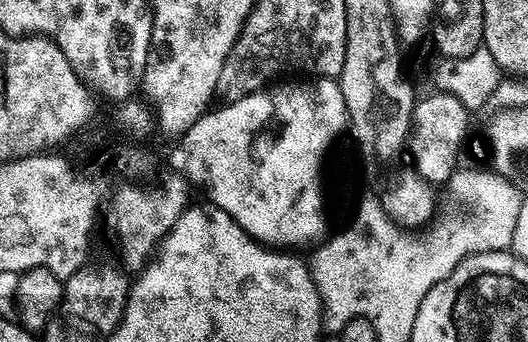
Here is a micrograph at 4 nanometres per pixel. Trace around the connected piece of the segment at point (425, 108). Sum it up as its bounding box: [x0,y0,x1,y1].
[407,91,470,186]

